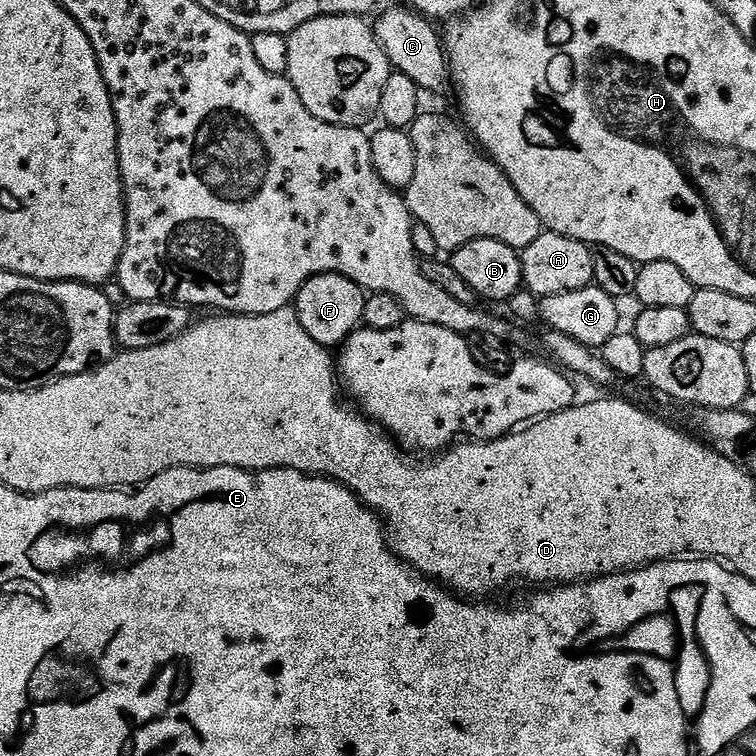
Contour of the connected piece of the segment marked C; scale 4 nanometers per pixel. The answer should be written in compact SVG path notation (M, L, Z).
M386 8L375 17L377 20L374 20L374 31L376 41L382 46L393 69L406 74L406 78L411 78L425 93L440 92L444 87L449 87L448 53L444 51L444 42L437 25L427 16L413 12L410 8Z

